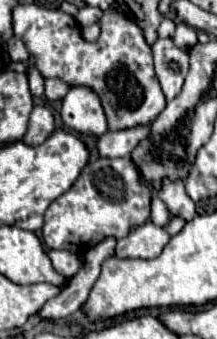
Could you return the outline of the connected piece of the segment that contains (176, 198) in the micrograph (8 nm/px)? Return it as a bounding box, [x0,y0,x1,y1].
[158,178,196,220]

